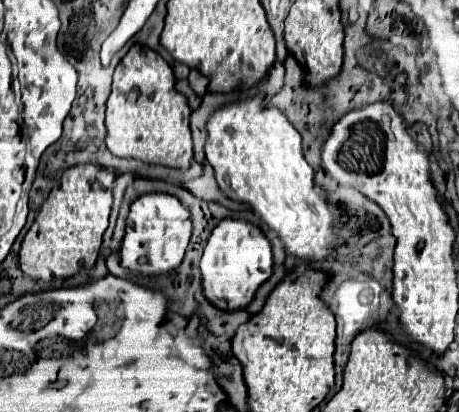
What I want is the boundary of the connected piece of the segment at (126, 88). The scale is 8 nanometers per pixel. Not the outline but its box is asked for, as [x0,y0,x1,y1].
[106,44,192,170]

